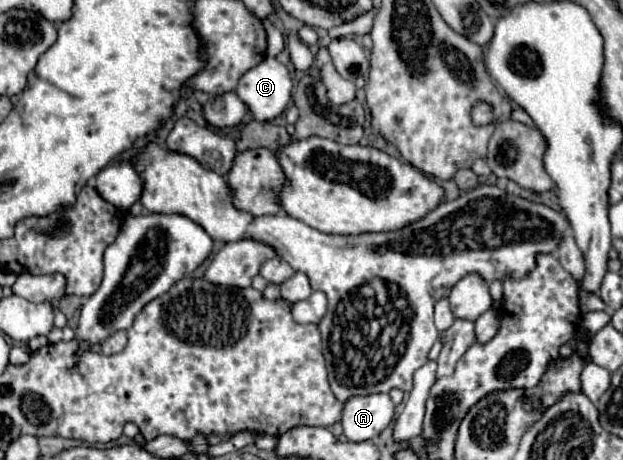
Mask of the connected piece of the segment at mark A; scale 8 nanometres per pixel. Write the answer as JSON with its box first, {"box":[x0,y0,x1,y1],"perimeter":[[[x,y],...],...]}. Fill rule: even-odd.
{"box":[341,393,395,441],"perimeter":[[[387,393],[351,397],[341,415],[343,433],[349,441],[375,439],[391,423],[393,413],[395,405]]]}

